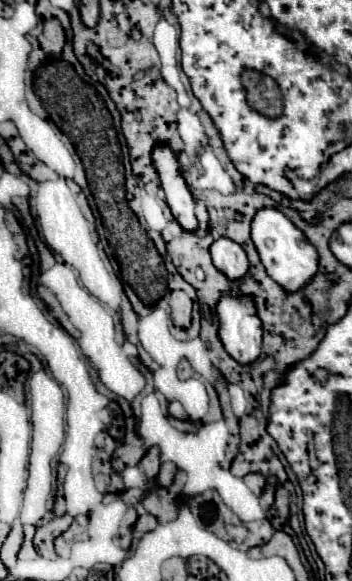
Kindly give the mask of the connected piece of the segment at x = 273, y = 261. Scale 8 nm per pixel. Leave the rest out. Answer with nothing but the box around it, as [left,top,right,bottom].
[251,208,317,290]

